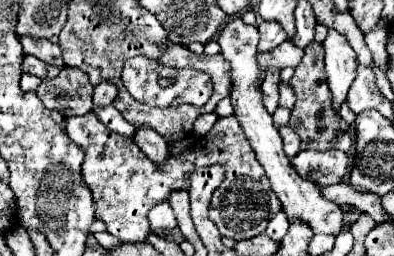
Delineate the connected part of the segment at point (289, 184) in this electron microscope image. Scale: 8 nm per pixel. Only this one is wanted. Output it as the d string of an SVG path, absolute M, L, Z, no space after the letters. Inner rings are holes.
M242 16L232 18L228 24L224 24L220 36L218 36L218 44L222 48L222 56L230 62L230 100L234 106L234 116L238 118L250 146L256 152L258 162L264 166L266 176L272 184L272 190L276 192L276 196L282 202L284 212L288 214L288 218L298 216L300 220L304 220L306 224L312 226L312 230L318 234L338 234L342 230L342 208L330 200L326 200L320 192L320 186L316 186L314 182L308 182L304 178L300 178L294 170L292 164L288 162L284 150L282 150L282 138L278 134L278 130L272 126L272 116L268 114L268 110L262 104L262 88L260 88L260 64L256 62L256 54L258 54L258 28L256 26L248 26Z

